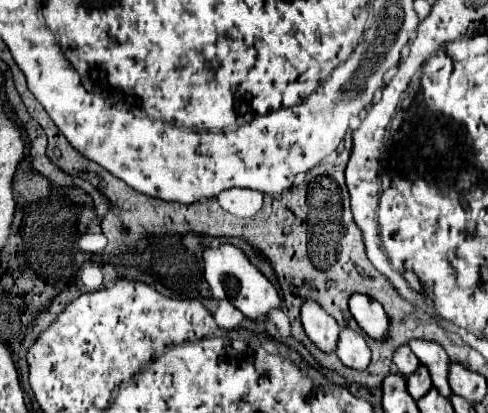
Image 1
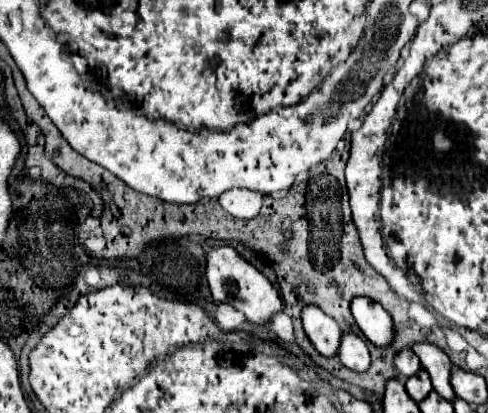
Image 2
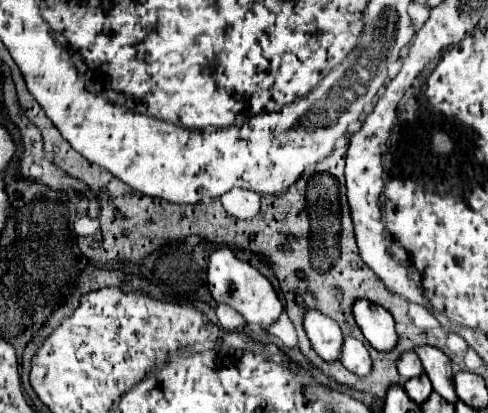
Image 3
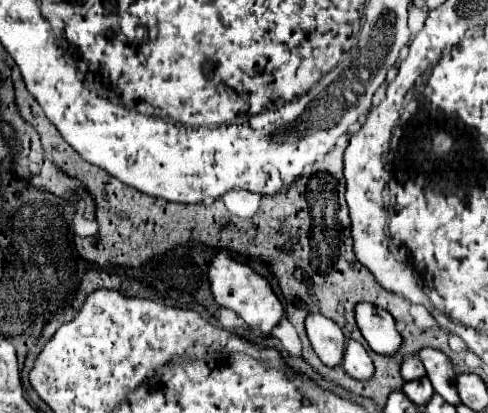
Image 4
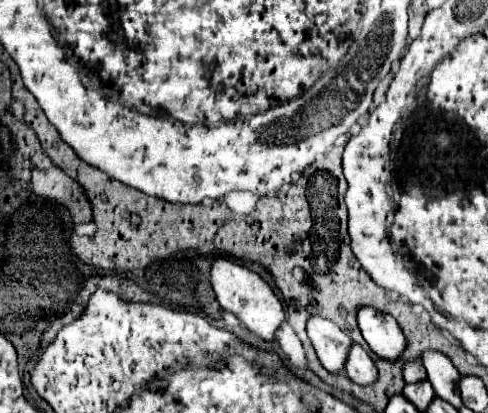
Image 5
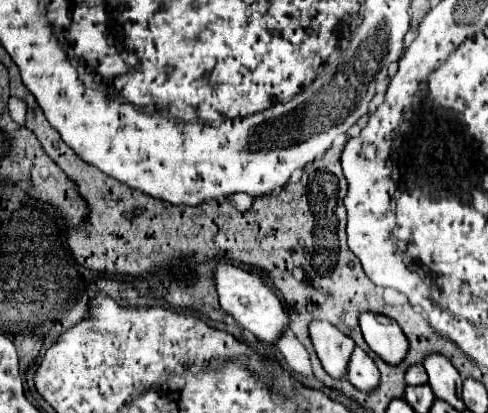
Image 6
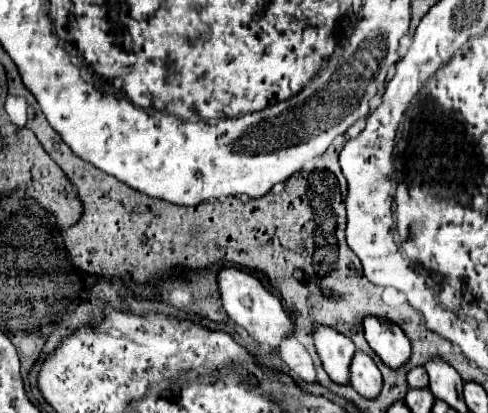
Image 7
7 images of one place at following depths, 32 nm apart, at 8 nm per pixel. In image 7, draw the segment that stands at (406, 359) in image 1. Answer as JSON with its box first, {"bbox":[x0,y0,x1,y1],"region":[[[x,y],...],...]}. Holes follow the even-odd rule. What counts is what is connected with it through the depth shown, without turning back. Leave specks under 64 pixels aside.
{"bbox":[408,366,430,388],"region":[[[422,366],[412,368],[412,370],[408,372],[408,386],[410,386],[410,388],[428,388],[428,386],[430,386],[428,374],[426,374],[426,370],[424,370]]]}

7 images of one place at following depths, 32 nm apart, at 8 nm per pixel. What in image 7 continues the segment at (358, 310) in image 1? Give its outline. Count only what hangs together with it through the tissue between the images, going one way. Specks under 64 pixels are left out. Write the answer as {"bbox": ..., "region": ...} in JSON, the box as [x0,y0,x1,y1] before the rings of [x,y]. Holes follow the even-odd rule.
{"bbox":[364,316,412,370],"region":[[[368,316],[364,318],[364,334],[370,348],[382,358],[382,362],[388,368],[398,370],[410,360],[410,354],[412,354],[410,340],[406,338],[406,334],[398,324]]]}

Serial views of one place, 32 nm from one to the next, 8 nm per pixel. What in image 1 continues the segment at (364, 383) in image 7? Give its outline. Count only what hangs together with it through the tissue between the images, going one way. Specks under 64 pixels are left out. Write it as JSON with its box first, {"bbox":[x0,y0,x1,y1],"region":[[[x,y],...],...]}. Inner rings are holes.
{"bbox":[336,330,370,370],"region":[[[342,330],[336,346],[336,354],[344,366],[354,370],[366,370],[370,364],[370,348],[362,334],[354,330]]]}

